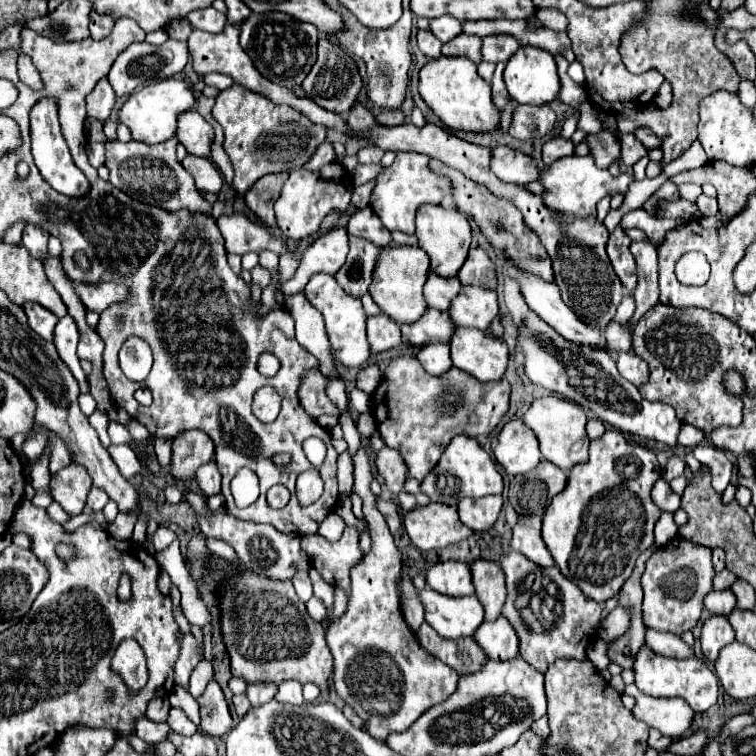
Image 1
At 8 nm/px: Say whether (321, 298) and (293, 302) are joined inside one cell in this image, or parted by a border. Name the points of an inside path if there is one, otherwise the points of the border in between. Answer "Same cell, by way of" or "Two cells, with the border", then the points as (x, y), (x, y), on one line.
Two cells, with the border (304, 292), (309, 303), (314, 308), (317, 308), (324, 317), (326, 332), (329, 336), (330, 346), (336, 362)

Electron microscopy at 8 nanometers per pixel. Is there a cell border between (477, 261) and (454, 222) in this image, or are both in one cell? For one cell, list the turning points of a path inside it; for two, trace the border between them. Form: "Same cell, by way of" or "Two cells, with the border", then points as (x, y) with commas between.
Two cells, with the border (456, 277), (459, 274), (461, 267), (465, 264), (466, 258), (468, 257), (470, 246), (472, 246), (474, 242)

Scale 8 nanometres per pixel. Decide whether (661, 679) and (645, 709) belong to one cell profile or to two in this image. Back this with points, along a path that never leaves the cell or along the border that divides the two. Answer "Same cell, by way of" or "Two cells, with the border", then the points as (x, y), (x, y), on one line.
Two cells, with the border (634, 683), (639, 688), (639, 691), (651, 697), (683, 698), (696, 713)

